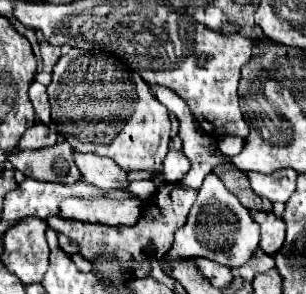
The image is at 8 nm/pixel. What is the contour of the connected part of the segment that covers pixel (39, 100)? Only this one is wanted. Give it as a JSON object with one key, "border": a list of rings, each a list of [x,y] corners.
{"border":[[[35,80],[29,88],[29,98],[35,106],[37,120],[43,122],[43,124],[49,124],[51,122],[51,112],[49,112],[49,100],[47,100],[47,86],[43,86]]]}

